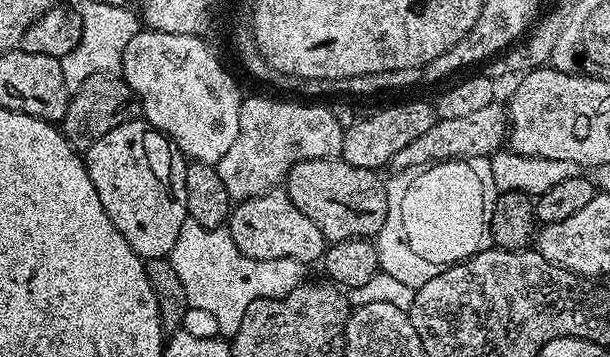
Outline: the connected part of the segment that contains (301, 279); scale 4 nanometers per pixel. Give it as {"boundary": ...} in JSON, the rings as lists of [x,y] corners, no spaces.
{"boundary":[[[202,224],[198,229],[186,229],[181,227],[179,238],[173,244],[168,260],[175,268],[176,275],[179,276],[180,283],[184,286],[186,304],[188,307],[203,308],[204,311],[211,312],[217,321],[219,334],[226,339],[232,339],[240,329],[241,320],[248,309],[248,303],[252,303],[261,297],[286,297],[296,287],[300,287],[307,280],[307,266],[296,259],[276,259],[275,261],[261,261],[244,256],[236,247],[235,240],[232,239],[229,226],[206,229]]]}

